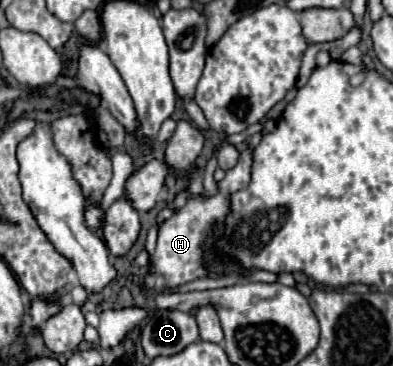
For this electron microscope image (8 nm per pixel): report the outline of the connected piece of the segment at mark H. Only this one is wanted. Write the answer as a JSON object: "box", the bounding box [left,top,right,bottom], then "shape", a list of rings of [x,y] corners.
{"box":[155,148,253,286],"shape":[[[247,148],[241,152],[241,158],[235,168],[227,170],[227,176],[219,182],[219,194],[213,198],[203,198],[203,196],[191,196],[189,202],[167,222],[161,224],[159,228],[159,238],[157,238],[157,250],[155,250],[155,274],[163,276],[165,286],[181,286],[187,282],[193,282],[197,278],[207,276],[207,270],[203,268],[201,262],[201,244],[207,238],[209,226],[213,222],[223,222],[223,218],[229,212],[229,194],[245,188],[251,180],[251,164],[253,164],[253,150]]]}

